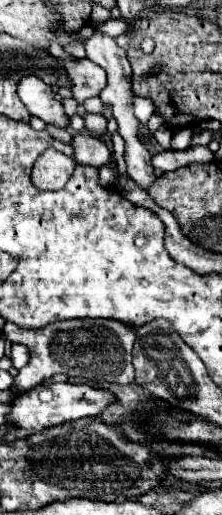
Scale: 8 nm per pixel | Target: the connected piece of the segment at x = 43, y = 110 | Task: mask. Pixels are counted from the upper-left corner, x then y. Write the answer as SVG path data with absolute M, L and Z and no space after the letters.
M23 76L19 82L19 98L29 114L41 118L45 124L53 124L57 128L69 126L69 116L65 114L63 104L53 98L51 86L47 86L41 78Z

